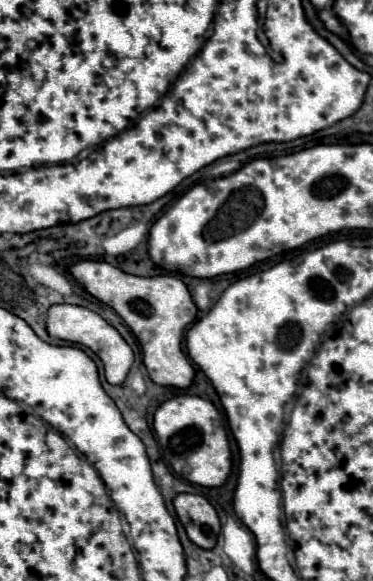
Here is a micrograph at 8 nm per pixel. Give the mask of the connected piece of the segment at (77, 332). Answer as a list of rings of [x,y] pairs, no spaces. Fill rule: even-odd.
[[[70,304],[50,306],[48,314],[46,314],[46,330],[52,338],[82,344],[82,346],[90,348],[102,360],[106,380],[110,384],[122,384],[126,380],[128,370],[134,362],[132,348],[124,342],[124,338],[118,334],[118,330],[114,330],[108,322],[104,322],[96,312],[92,312],[88,308],[82,308],[82,306],[70,306]]]

